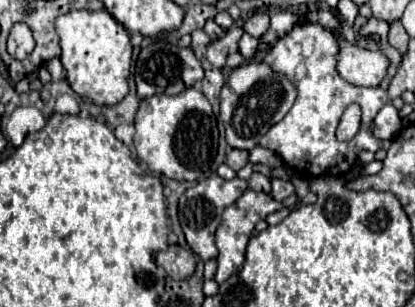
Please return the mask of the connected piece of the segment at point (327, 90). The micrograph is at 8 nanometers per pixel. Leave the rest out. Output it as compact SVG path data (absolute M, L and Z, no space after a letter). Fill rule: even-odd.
M297 23L289 33L277 39L277 43L267 51L265 59L273 69L285 73L293 83L297 83L297 101L291 107L291 111L273 125L263 137L261 147L275 151L281 155L281 159L305 175L345 175L353 169L357 161L357 153L361 149L377 151L381 147L381 141L371 135L371 123L377 111L389 101L387 91L381 87L355 87L345 83L335 69L335 53L337 53L337 41L333 39L333 33L325 31L321 25L313 23ZM349 103L357 103L361 107L361 129L349 143L341 143L335 137L337 123L347 109Z

